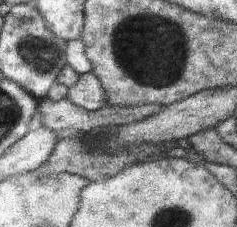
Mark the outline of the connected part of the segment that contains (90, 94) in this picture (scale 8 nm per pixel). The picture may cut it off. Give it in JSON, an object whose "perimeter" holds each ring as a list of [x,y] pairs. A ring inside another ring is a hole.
{"perimeter":[[[82,73],[78,80],[68,89],[68,100],[87,111],[97,111],[105,106],[106,93],[101,81],[90,73]]]}

